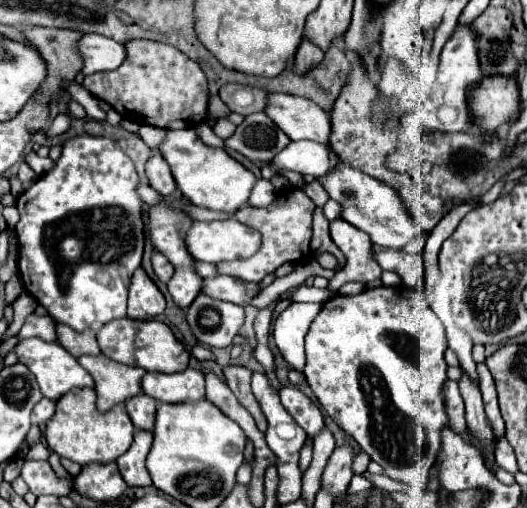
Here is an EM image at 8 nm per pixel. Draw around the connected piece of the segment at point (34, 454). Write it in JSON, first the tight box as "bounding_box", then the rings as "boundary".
{"bounding_box":[25,442,50,460],"boundary":[[[44,442],[37,443],[29,448],[25,459],[32,460],[48,460],[50,456],[50,450]]]}

